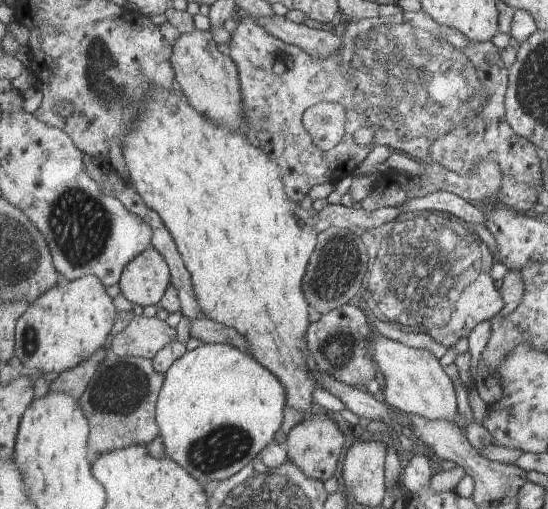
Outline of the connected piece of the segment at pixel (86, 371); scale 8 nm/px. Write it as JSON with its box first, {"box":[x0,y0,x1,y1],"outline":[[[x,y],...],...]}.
{"box":[51,345,109,399],"outline":[[[106,345],[93,356],[90,356],[88,360],[78,364],[76,368],[66,370],[52,383],[51,389],[68,392],[75,398],[80,399],[90,380],[94,377],[98,366],[107,358],[109,351],[109,346]]]}

